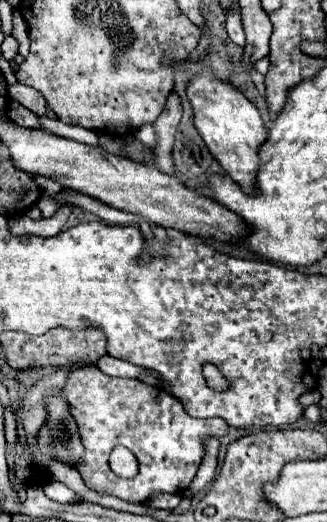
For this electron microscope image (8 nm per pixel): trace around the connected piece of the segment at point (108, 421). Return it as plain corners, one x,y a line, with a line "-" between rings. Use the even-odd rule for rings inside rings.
81,366
77,370
71,370
67,376
67,382
61,390
63,400
69,406
69,412
73,416
73,420
77,422
79,428
79,436
81,442
85,446
85,454
79,462
75,462
73,466
81,472
87,488
95,490
95,492
105,492
105,494
113,494
125,502
145,502
149,498
149,494
153,492
171,492
171,494
179,494
183,490
189,488
191,480
197,474
197,468
201,464
203,458
203,438
207,436
225,436
229,432
229,426
223,424
221,418
191,418
183,404
169,392
165,392
163,388
155,388
149,386
137,378
111,378
107,374
103,374
97,366
-
117,446
127,446
137,462
139,462
139,474
135,478
117,478
113,474
113,470
109,468
109,452

